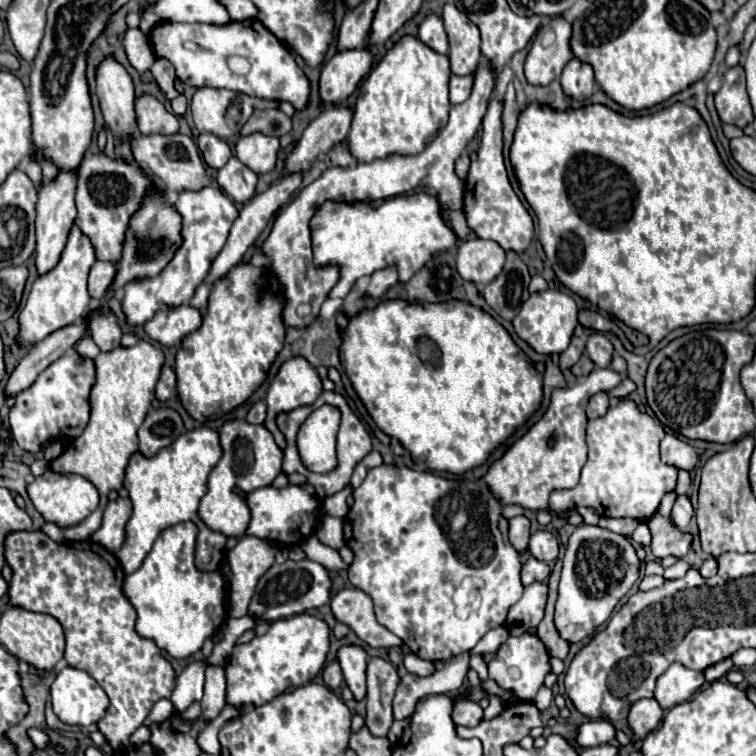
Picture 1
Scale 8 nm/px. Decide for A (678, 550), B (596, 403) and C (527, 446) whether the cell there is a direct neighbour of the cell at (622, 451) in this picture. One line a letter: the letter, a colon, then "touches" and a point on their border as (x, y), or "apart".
A: touches (650, 517)
B: touches (599, 416)
C: touches (576, 485)

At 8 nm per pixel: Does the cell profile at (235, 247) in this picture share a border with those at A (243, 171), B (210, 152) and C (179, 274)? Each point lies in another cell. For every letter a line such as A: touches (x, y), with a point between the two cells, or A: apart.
A: touches (247, 200)
B: apart
C: touches (215, 256)

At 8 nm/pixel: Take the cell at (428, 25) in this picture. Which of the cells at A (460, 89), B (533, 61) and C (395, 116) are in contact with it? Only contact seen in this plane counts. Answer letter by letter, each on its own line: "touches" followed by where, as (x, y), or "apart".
A: apart
B: apart
C: touches (430, 47)

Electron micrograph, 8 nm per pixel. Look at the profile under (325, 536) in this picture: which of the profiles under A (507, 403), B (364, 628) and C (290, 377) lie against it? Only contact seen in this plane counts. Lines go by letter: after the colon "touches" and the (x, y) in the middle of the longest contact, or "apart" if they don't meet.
A: apart
B: apart
C: apart

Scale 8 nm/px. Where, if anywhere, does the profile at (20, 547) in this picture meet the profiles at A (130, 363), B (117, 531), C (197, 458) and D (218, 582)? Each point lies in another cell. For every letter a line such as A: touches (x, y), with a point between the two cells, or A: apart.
A: touches (64, 541)
B: touches (102, 545)
C: touches (119, 563)
D: touches (136, 617)

